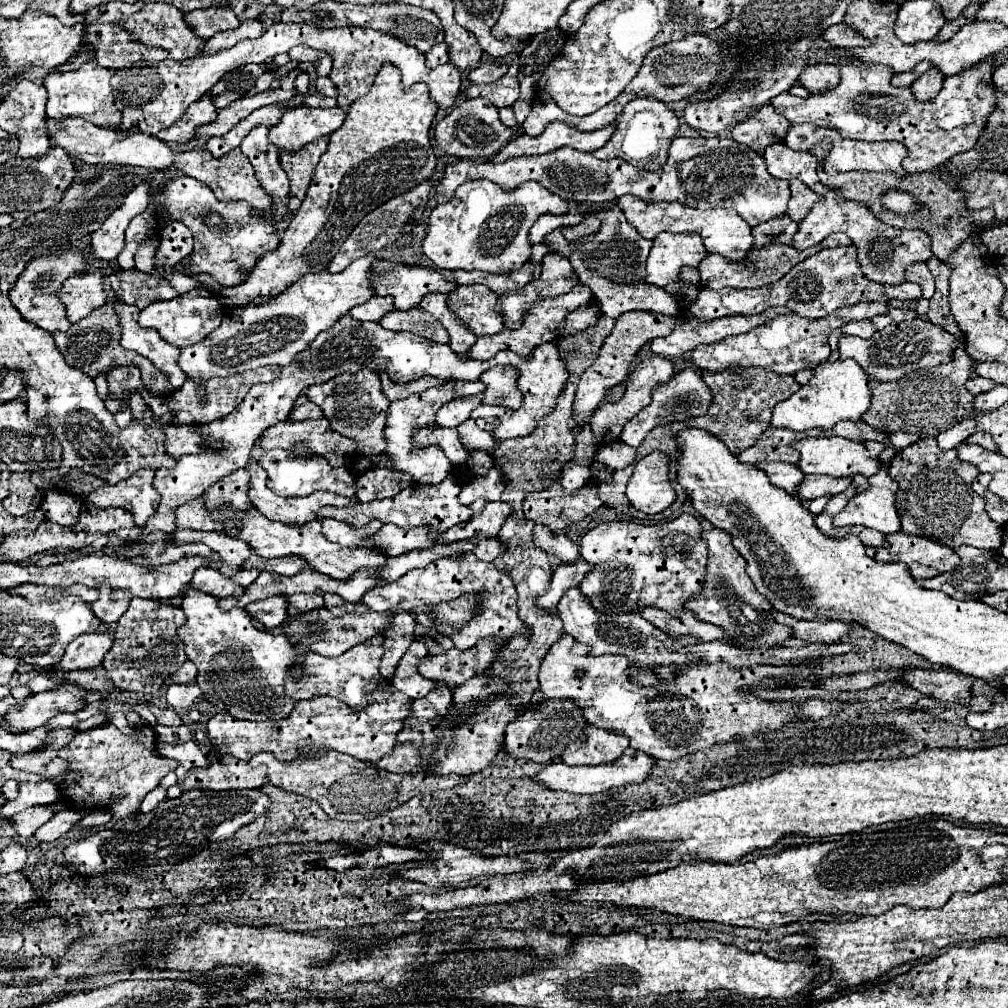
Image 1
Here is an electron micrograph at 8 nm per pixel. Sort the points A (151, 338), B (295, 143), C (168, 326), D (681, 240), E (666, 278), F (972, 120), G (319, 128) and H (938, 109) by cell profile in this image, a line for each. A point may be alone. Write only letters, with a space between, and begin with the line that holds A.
A
B G
C
D E
F H

